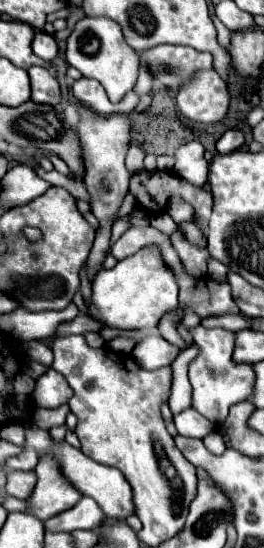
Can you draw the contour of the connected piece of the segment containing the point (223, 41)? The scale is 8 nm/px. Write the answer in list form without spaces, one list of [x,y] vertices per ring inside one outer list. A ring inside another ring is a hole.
[[[213,16],[211,20],[213,20],[213,24],[215,24],[219,44],[221,44],[221,46],[223,46],[223,48],[225,48],[227,51],[227,46],[229,46],[231,39],[231,31],[226,26],[224,26],[220,20],[217,20],[215,16]]]

